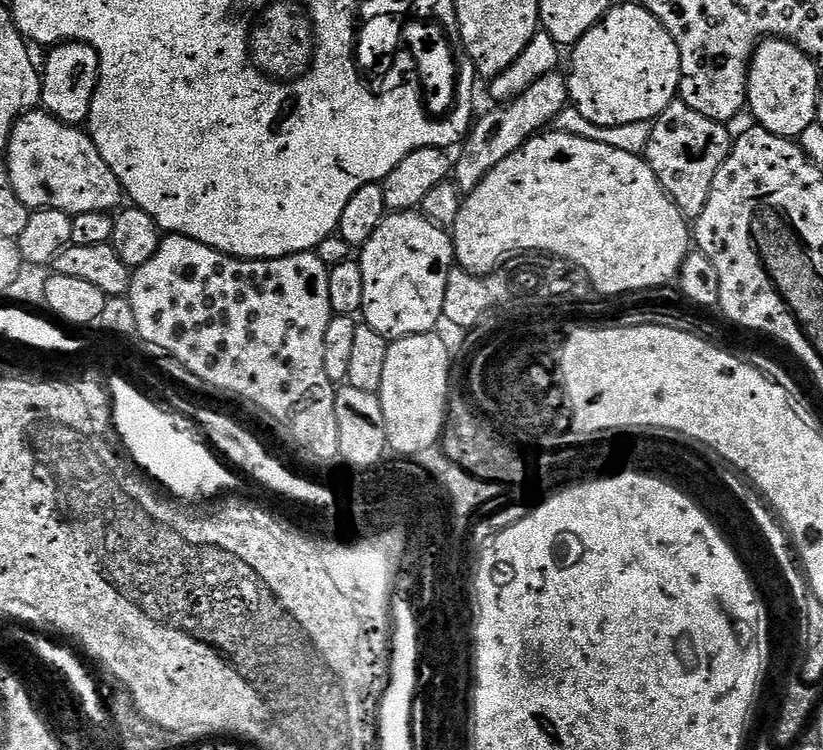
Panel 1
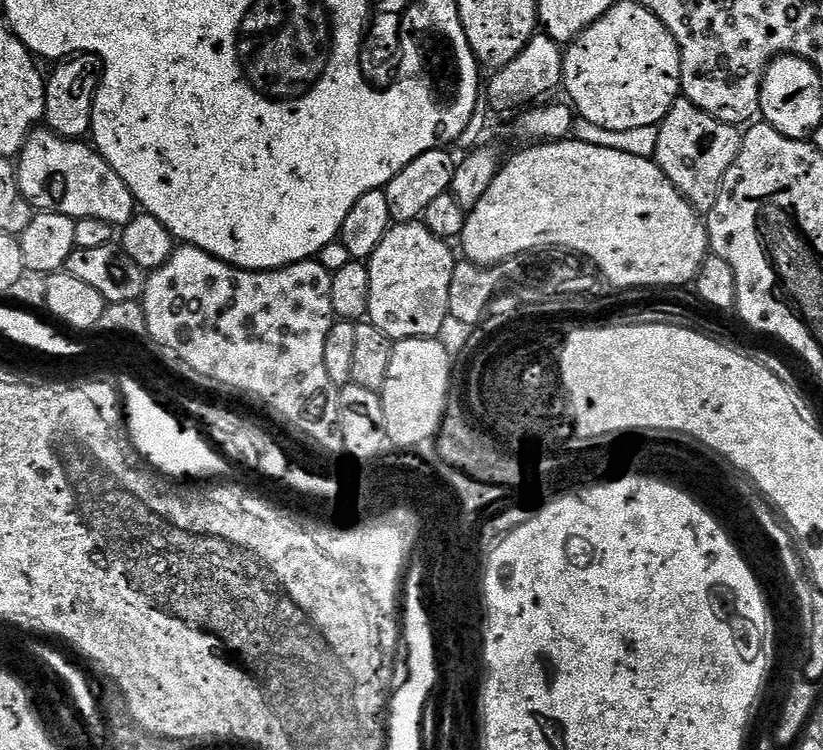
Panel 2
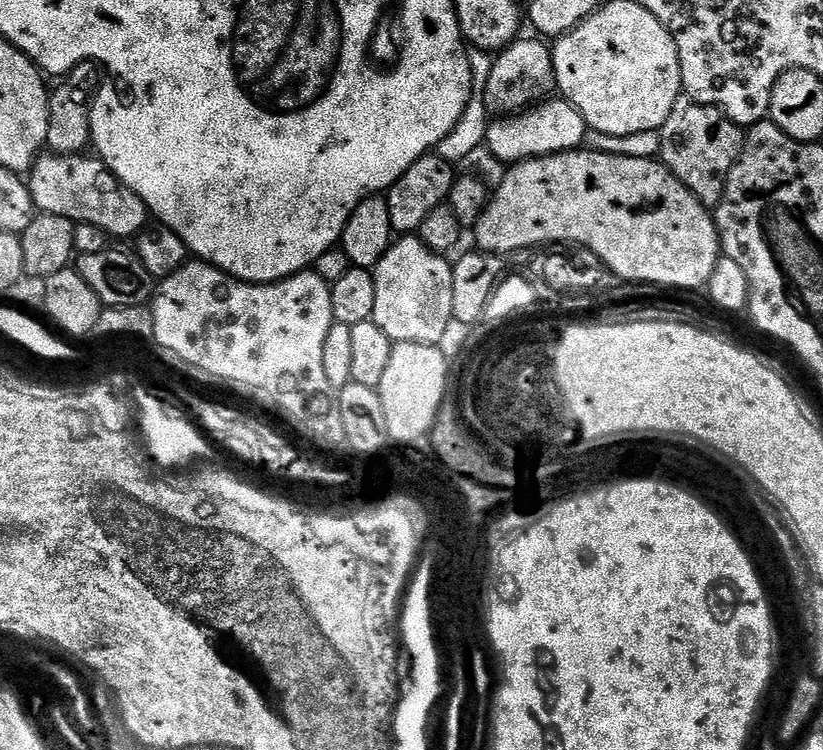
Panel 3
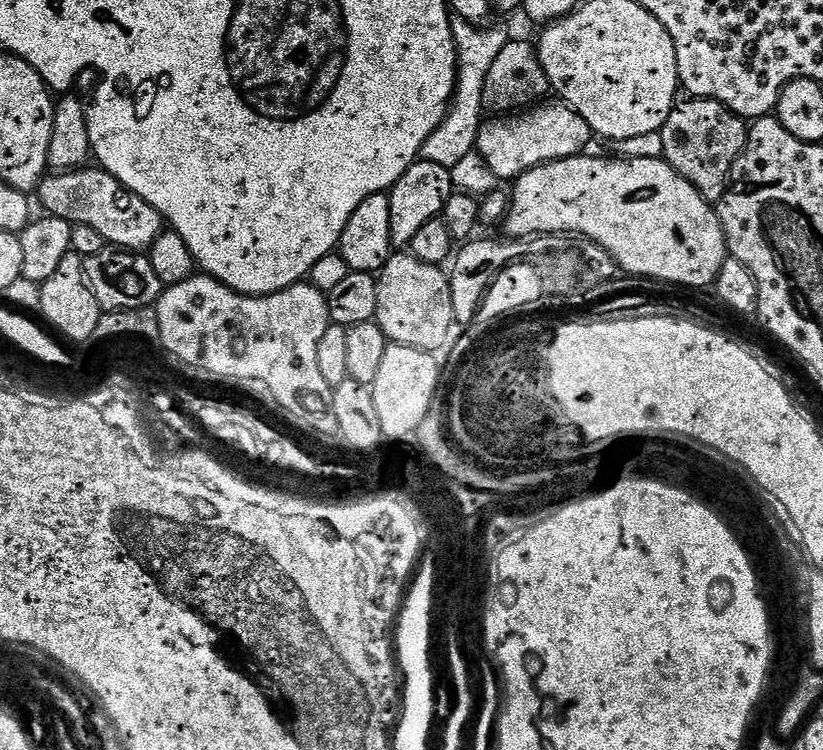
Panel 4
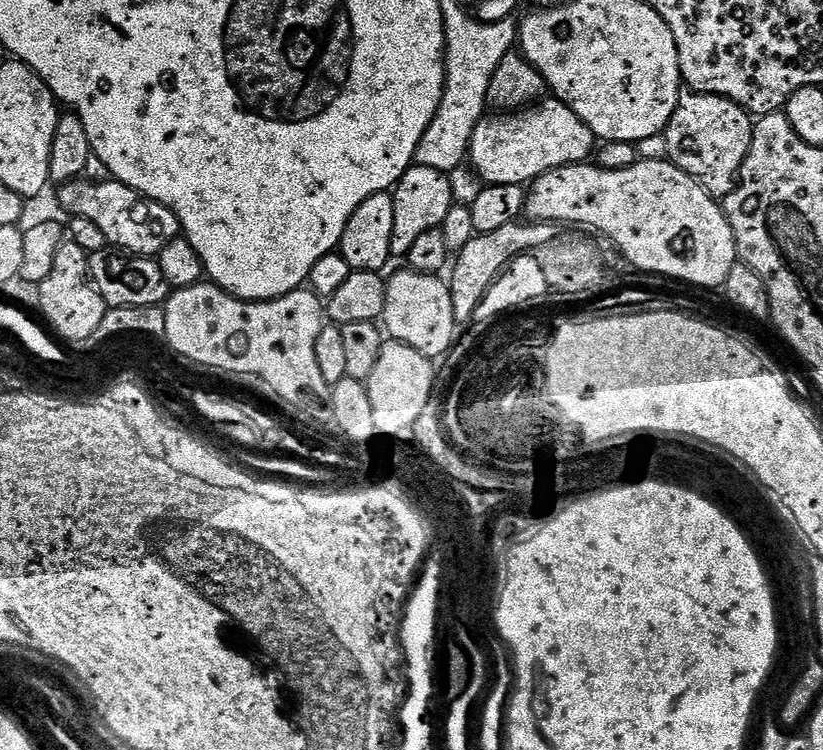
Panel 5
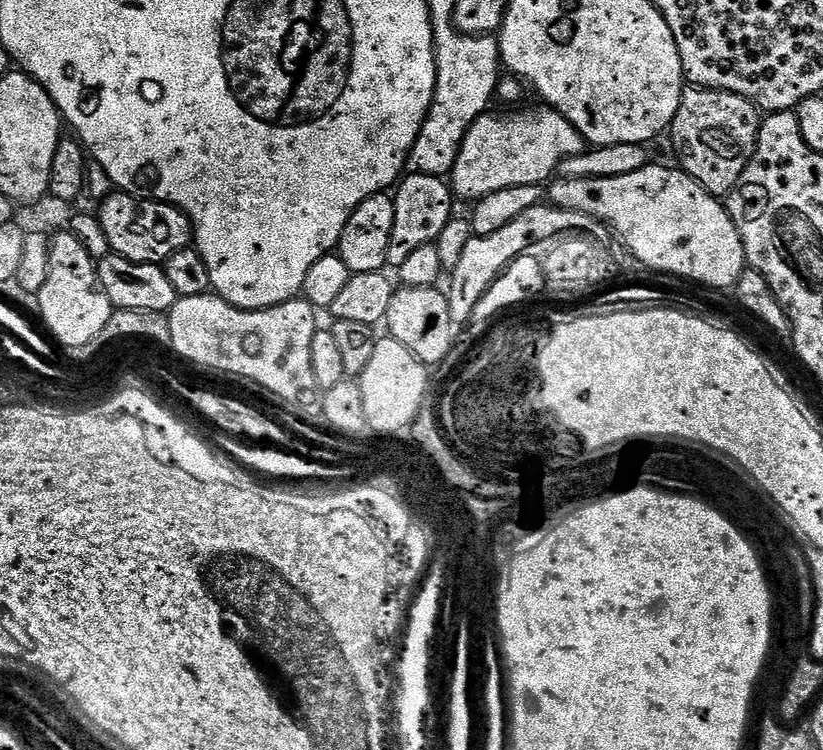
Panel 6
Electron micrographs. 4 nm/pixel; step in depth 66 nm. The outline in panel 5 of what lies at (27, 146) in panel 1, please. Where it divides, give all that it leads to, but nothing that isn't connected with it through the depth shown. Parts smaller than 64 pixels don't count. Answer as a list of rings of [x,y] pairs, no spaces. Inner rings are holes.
[[[81,178],[63,185],[59,192],[61,210],[68,212],[69,217],[77,216],[94,222],[94,226],[106,234],[113,249],[134,256],[156,258],[181,235],[178,218],[169,208],[153,200],[145,202],[140,193],[121,180],[104,178],[101,184],[91,184],[88,178]]]

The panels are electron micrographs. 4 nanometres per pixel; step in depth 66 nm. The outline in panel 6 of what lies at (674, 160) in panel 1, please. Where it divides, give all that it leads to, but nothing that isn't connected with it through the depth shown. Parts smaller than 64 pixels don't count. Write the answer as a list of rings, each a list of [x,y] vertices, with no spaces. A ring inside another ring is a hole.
[[[695,86],[685,87],[684,96],[680,99],[680,105],[678,106],[678,114],[670,125],[670,133],[672,132],[672,148],[676,151],[676,156],[679,167],[688,176],[693,176],[699,184],[706,189],[706,191],[717,198],[727,197],[728,193],[733,192],[736,188],[736,183],[740,180],[740,176],[746,170],[746,166],[750,162],[750,158],[756,152],[756,136],[760,133],[760,121],[762,119],[761,113],[758,111],[756,105],[752,104],[746,98],[742,98],[738,94],[733,92],[719,92],[717,88],[697,88]]]

